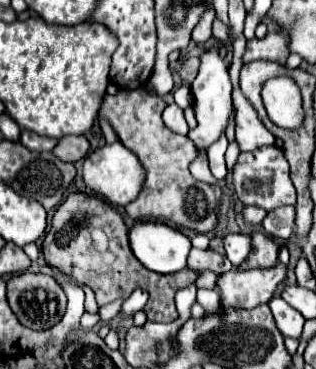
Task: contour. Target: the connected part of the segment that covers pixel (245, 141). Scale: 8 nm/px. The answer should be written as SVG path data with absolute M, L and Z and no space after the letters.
M233 89L233 105L235 105L235 133L241 151L253 151L265 145L275 145L275 137L257 119L257 111L243 97L241 89Z

